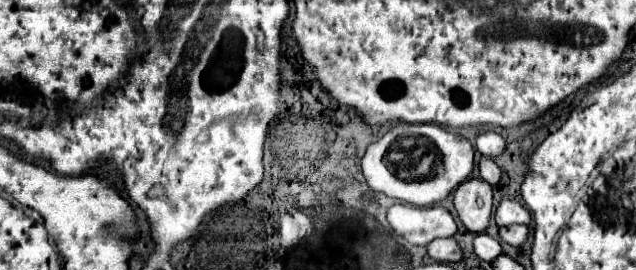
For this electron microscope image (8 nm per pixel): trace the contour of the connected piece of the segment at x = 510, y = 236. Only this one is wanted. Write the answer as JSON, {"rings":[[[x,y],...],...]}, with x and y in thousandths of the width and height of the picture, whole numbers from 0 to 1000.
{"rings":[[[805,830],[805,837],[786,844],[783,867],[786,867],[786,881],[789,881],[792,896],[799,896],[802,911],[821,911],[821,904],[827,896],[827,874],[830,874],[830,837]]]}

